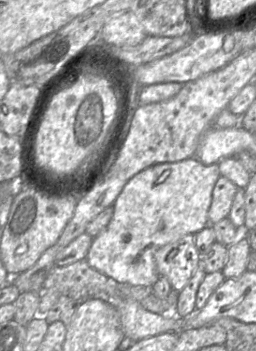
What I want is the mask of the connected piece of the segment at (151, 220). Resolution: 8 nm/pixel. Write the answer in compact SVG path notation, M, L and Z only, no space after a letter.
M196 157L158 163L140 171L127 182L117 197L111 221L93 238L85 260L92 268L119 283L156 283L159 275L155 252L210 225L208 212L214 186L220 177L218 164L205 165Z

